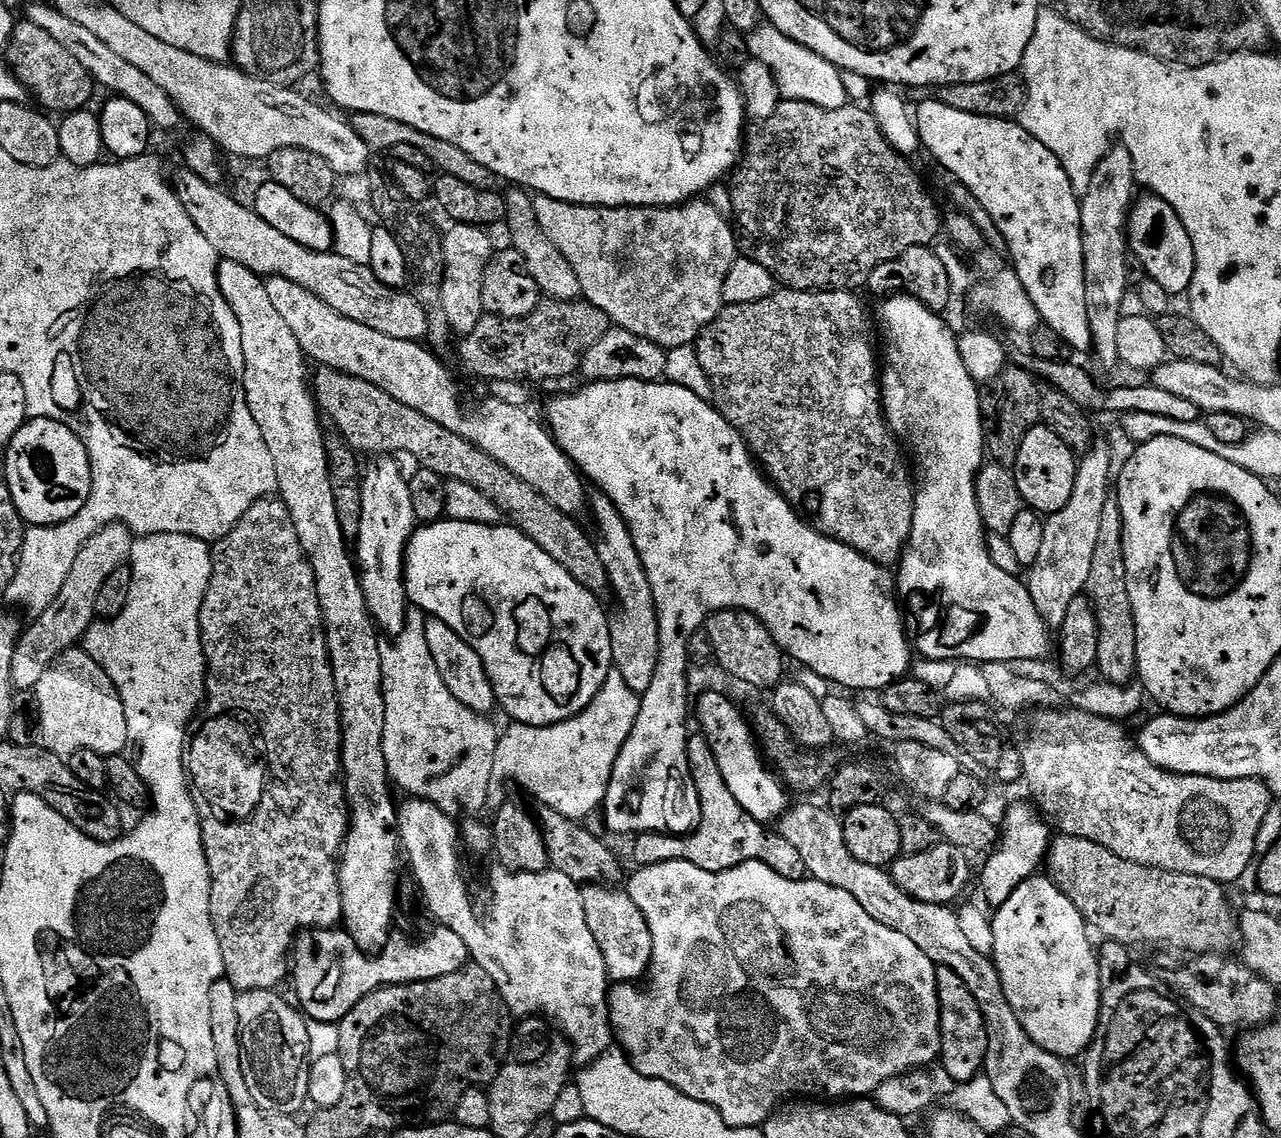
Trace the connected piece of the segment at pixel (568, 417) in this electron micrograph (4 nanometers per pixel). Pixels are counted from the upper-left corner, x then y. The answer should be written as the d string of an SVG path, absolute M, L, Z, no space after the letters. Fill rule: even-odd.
M598 380L583 385L585 388L577 390L573 396L556 396L552 400L552 424L550 431L557 444L576 465L577 469L589 481L597 484L599 491L608 496L614 502L616 509L622 514L622 518L628 524L634 546L640 555L640 561L648 581L652 587L652 600L656 604L656 617L658 618L658 630L660 631L660 653L658 654L658 670L654 672L654 682L650 682L650 690L646 690L640 696L640 709L636 715L636 721L628 741L622 746L622 750L616 759L616 765L612 771L612 779L608 782L608 792L604 796L602 813L608 828L612 832L639 833L665 833L675 837L681 837L689 831L688 828L697 823L698 816L694 809L698 804L695 784L690 782L688 771L688 716L690 720L690 700L688 704L688 643L707 625L708 617L716 612L724 612L727 608L735 608L741 612L749 612L756 616L776 637L776 645L781 652L792 656L809 672L816 672L829 685L841 684L844 688L853 688L860 694L879 693L886 686L890 686L901 678L907 677L910 665L914 660L914 652L910 647L910 636L906 631L906 620L902 615L901 605L898 603L898 584L887 567L875 564L860 552L840 544L837 540L829 540L828 537L816 531L811 523L805 522L799 515L792 514L788 520L788 544L755 544L748 536L743 536L736 529L732 516L740 524L749 524L752 528L760 528L764 524L764 504L772 504L772 512L780 516L786 509L786 501L779 491L762 475L753 453L750 451L744 439L737 432L736 427L728 422L728 419L716 411L709 401L698 398L690 390L686 390L677 384L657 382L654 380Z

